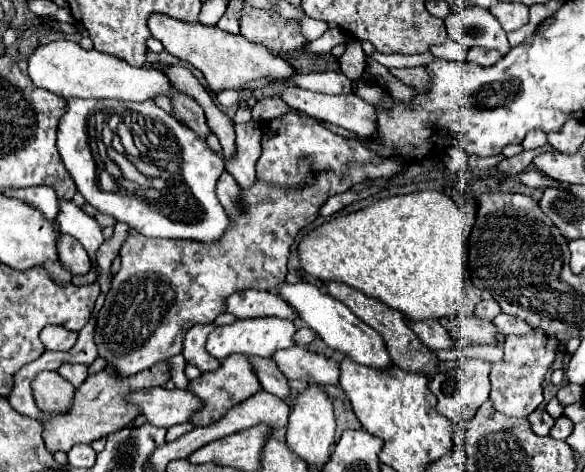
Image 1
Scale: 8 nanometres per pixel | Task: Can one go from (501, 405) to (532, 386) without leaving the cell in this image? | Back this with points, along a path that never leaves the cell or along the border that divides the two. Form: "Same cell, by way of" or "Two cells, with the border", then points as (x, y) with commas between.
Same cell, by way of (526, 395)

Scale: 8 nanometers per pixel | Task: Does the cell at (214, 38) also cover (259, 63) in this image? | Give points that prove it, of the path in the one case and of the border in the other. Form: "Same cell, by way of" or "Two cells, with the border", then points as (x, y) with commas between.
Same cell, by way of (238, 47)

